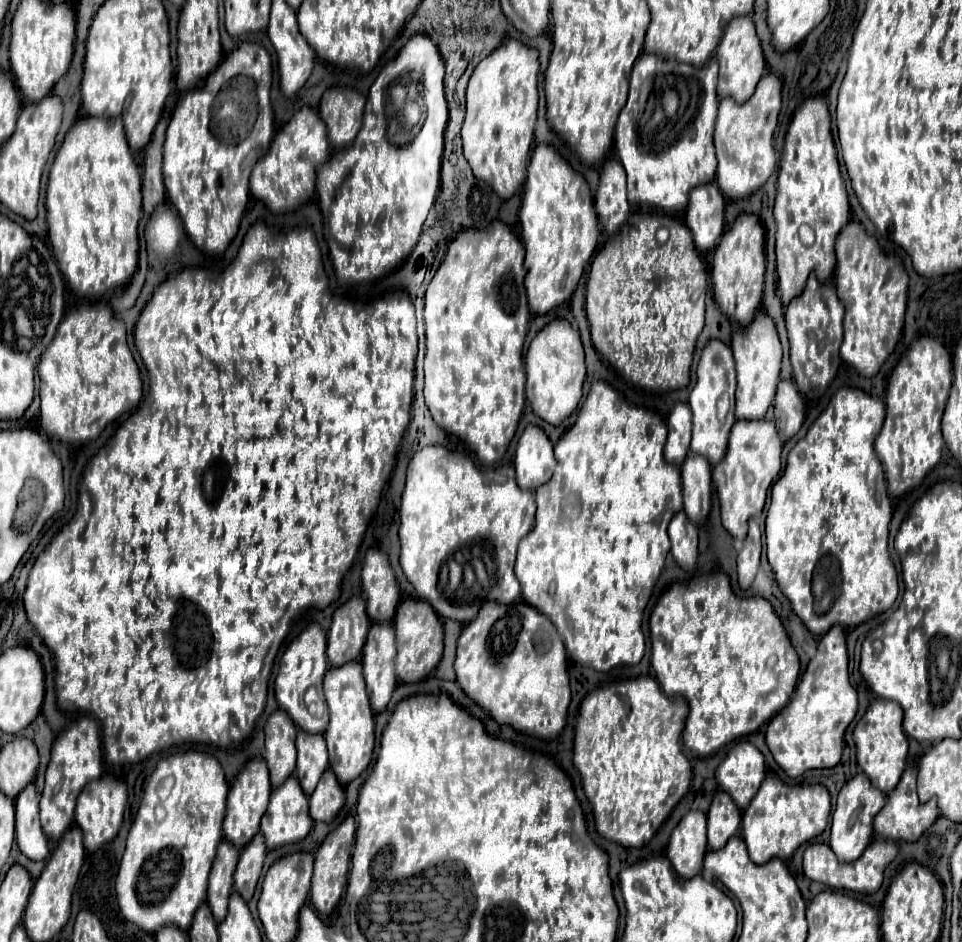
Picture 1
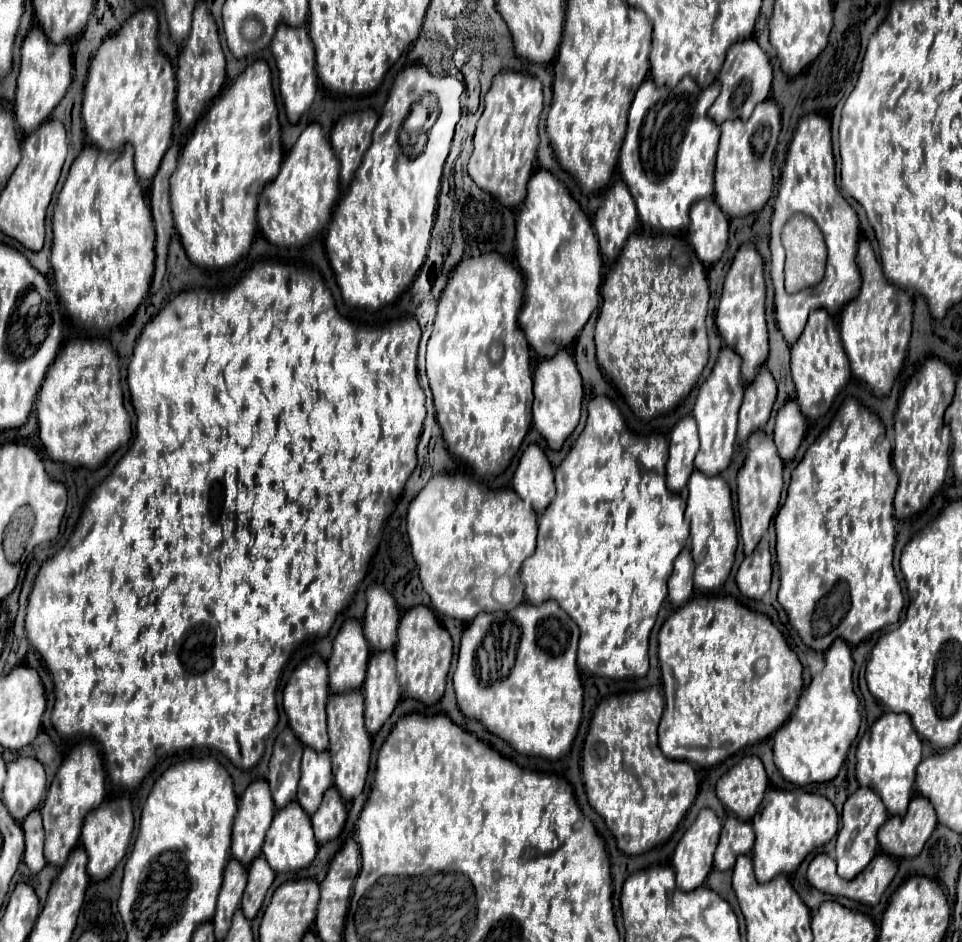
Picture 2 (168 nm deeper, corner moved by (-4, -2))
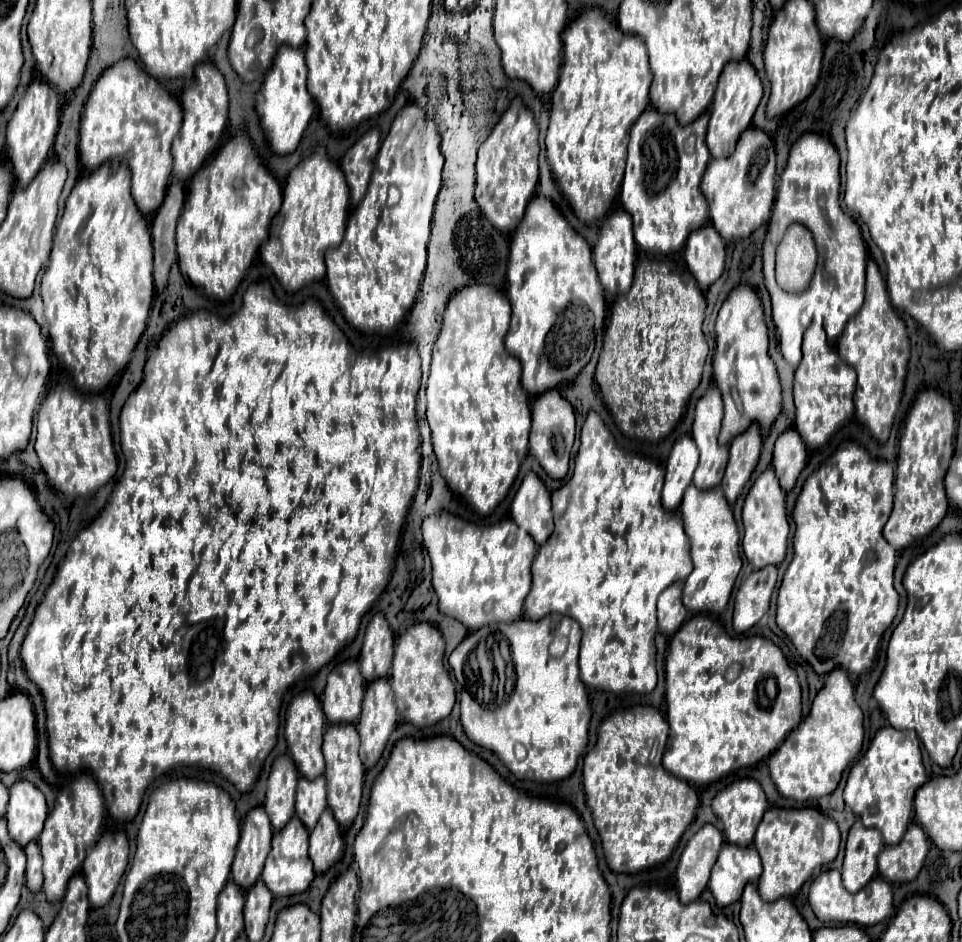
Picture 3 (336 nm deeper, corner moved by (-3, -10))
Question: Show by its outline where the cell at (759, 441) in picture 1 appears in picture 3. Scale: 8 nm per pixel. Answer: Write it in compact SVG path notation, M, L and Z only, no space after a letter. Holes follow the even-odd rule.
M768 468L764 474L760 474L758 480L754 482L754 486L750 488L746 502L744 502L742 520L744 520L744 530L746 530L742 548L744 548L744 554L746 554L748 562L752 564L752 568L762 570L764 566L770 566L770 564L778 566L786 558L790 524L786 518L786 494L782 492L772 468Z

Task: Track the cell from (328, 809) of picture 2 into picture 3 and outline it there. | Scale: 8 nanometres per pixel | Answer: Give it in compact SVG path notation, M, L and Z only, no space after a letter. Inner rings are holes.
M326 810L318 826L310 832L310 860L314 864L314 872L324 874L342 858L342 854L342 832L338 824L334 824L334 816L330 816L330 810Z

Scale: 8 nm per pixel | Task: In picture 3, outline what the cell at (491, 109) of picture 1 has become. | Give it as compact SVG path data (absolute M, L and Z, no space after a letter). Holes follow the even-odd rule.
M514 100L502 114L488 140L478 150L476 160L476 204L488 222L502 234L512 234L524 218L526 204L538 186L538 124L534 114Z

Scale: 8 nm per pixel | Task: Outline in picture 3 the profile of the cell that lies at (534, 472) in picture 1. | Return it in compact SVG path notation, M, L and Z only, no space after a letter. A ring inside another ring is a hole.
M528 474L524 478L512 500L510 516L518 528L526 530L534 538L536 546L546 544L554 530L552 504L548 490L536 474Z

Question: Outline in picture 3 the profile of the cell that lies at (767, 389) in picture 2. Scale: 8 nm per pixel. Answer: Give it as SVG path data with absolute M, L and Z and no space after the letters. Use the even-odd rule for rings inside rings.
M752 424L744 434L736 436L736 440L732 442L726 474L722 480L722 492L728 504L734 504L736 498L740 496L752 470L756 468L760 448L762 448L762 438L756 424Z

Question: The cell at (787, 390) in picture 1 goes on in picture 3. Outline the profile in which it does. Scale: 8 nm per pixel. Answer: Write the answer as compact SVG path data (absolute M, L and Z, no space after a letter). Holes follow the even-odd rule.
M794 428L780 434L774 446L774 460L772 460L776 478L784 492L790 492L806 466L806 446Z

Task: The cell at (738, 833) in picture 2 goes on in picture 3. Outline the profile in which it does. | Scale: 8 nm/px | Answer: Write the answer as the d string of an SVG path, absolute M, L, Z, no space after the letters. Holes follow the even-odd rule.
M724 844L720 854L718 854L718 860L712 868L712 876L710 876L710 882L708 882L708 890L712 892L714 900L716 900L716 906L718 908L726 908L734 902L740 900L742 896L742 890L746 884L750 882L758 882L760 880L760 874L762 874L762 862L760 862L760 856L756 852L754 846L736 846L736 844Z

